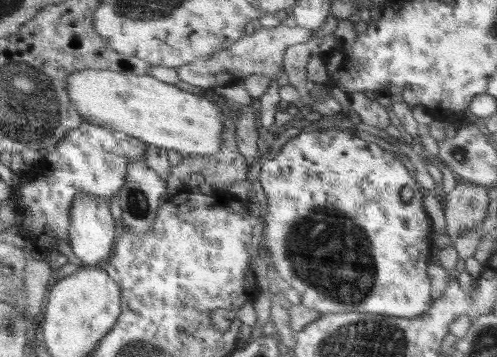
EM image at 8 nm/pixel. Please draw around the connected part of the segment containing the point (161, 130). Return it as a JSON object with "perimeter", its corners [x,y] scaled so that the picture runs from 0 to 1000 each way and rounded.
{"perimeter":[[[177,193],[141,210],[133,230],[137,275],[153,297],[153,314],[165,325],[165,339],[205,347],[213,359],[286,389],[296,403],[336,420],[350,417],[364,434],[427,434],[447,417],[453,322],[427,277],[362,252],[350,235],[328,232],[296,207],[272,210],[245,199]]]}

